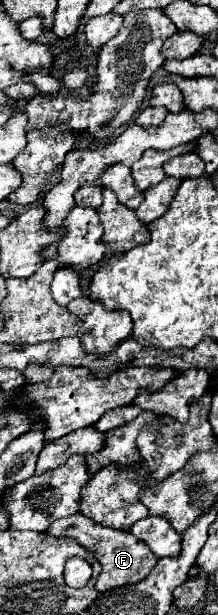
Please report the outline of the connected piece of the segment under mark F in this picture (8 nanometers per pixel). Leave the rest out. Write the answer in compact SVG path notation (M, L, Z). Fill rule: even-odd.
M79 513L71 515L71 517L57 519L55 523L51 523L47 533L53 537L75 539L81 547L85 547L87 551L91 551L95 555L95 559L101 563L101 573L95 583L95 589L99 593L127 585L127 583L135 583L139 579L145 579L151 573L151 567L155 567L155 563L159 559L157 555L151 553L151 549L143 541L135 539L129 531L115 531L111 527L99 527L99 525L91 523L91 519L87 519L85 515L79 515Z

